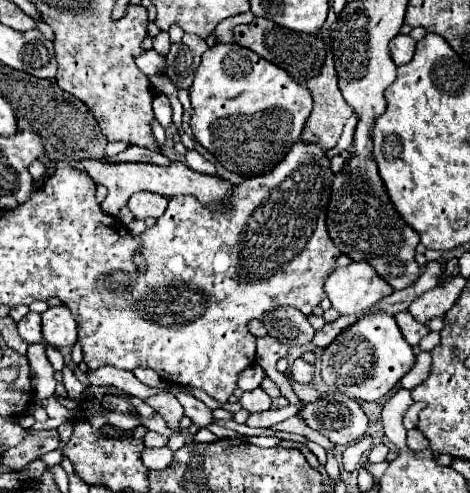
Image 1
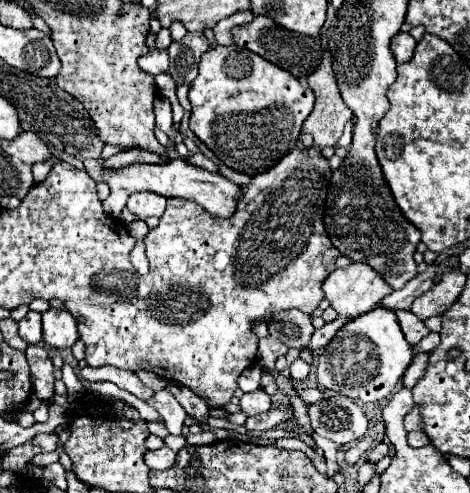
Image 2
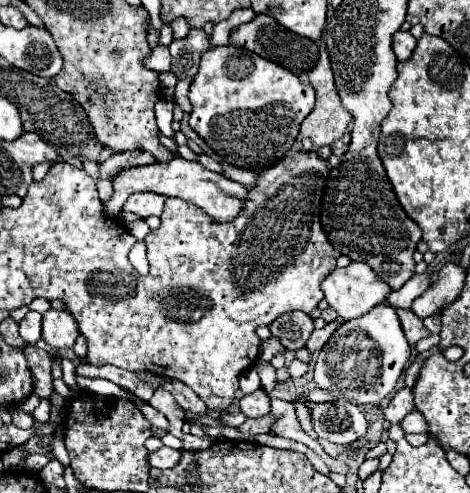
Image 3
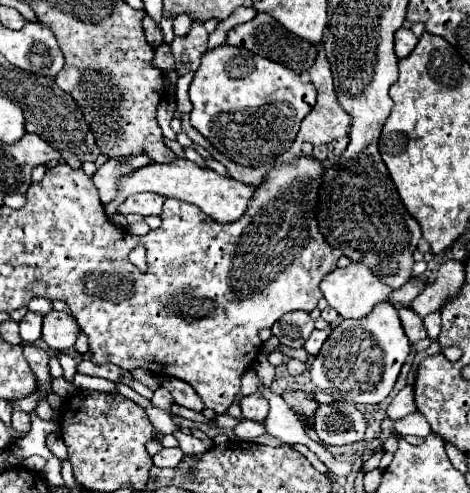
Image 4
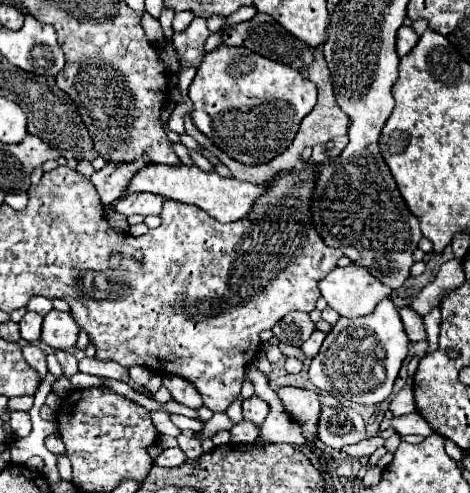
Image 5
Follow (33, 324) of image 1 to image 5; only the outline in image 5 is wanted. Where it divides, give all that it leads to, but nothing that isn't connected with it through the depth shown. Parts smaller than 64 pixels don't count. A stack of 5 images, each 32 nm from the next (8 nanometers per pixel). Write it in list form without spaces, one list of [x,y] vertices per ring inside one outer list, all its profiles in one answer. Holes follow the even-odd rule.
[[[26,312],[24,318],[20,320],[20,336],[28,342],[34,342],[40,338],[42,330],[42,316],[36,312]]]

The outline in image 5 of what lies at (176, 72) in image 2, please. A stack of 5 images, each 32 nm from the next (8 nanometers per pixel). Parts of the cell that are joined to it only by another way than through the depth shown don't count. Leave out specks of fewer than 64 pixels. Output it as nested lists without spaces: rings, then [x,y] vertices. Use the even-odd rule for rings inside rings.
[[[194,18],[184,32],[174,34],[174,48],[180,60],[180,68],[198,66],[204,58],[204,42],[210,36],[204,18]]]

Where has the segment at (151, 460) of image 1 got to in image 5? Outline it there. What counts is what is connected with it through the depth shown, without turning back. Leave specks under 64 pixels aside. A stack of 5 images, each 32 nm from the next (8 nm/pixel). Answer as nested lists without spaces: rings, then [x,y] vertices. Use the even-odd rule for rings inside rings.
[[[178,446],[162,450],[160,456],[156,458],[156,464],[158,466],[166,466],[166,468],[176,468],[176,466],[182,466],[184,462],[186,462],[186,454]]]

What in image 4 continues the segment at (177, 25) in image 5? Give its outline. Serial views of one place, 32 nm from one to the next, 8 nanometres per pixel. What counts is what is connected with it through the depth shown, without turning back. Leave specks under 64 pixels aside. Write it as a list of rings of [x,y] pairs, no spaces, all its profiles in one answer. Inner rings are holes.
[[[178,14],[174,18],[174,34],[176,36],[184,36],[188,32],[190,24],[192,24],[192,16],[190,14]]]

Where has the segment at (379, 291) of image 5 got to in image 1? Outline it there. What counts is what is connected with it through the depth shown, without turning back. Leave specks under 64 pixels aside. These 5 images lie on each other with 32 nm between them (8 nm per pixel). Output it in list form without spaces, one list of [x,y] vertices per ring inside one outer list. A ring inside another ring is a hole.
[[[352,262],[346,268],[336,268],[328,276],[324,290],[340,316],[366,312],[394,292],[394,288],[366,262]]]

